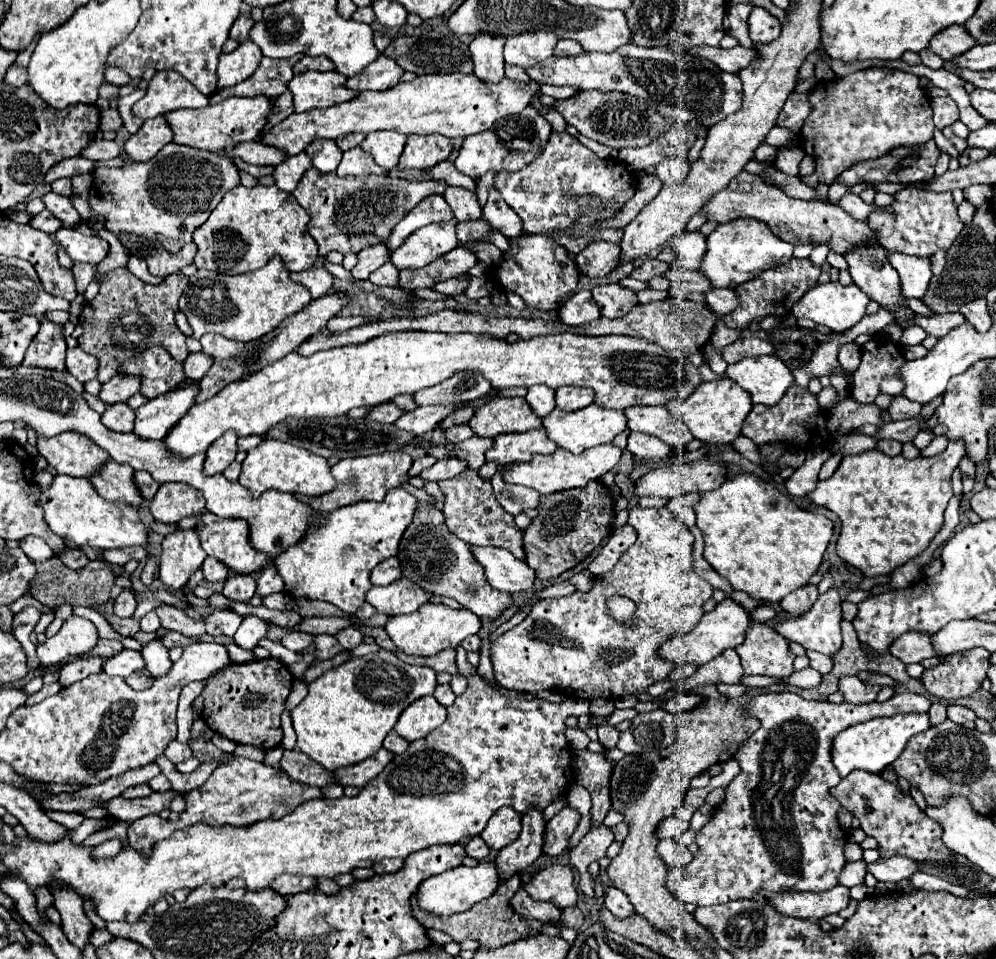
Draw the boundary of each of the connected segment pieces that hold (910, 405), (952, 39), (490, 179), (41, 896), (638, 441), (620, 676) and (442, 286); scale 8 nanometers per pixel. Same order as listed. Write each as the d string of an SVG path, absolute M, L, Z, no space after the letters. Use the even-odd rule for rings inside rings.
M896 396L888 406L888 414L892 420L906 420L906 418L916 418L920 414L920 408L922 404L906 400L904 396Z
M952 26L940 32L940 36L934 36L928 48L936 52L942 60L950 60L968 52L974 46L976 46L976 40L972 40L972 36L966 32L964 26Z
M488 172L482 176L477 183L476 194L478 196L478 202L482 208L485 206L490 189L493 187L494 183L494 172Z
M48 888L36 890L36 908L38 908L38 914L42 920L48 920L46 908L50 908L50 906L52 906L52 894L48 894Z
M630 432L630 436L628 436L628 450L634 456L642 458L642 460L664 458L664 456L670 456L674 452L668 444L664 444L656 436L650 436L650 434L644 434L644 432Z
M634 506L628 516L628 524L636 530L638 540L630 546L616 566L594 578L594 586L588 592L574 592L564 598L548 598L534 604L530 614L514 626L512 630L504 632L492 642L492 666L494 678L504 688L516 692L568 692L580 700L596 700L596 698L622 698L622 696L638 696L644 694L654 682L666 680L678 668L678 664L668 664L662 660L658 650L662 644L674 636L682 636L690 632L702 618L704 610L702 604L712 596L712 586L698 578L692 570L692 542L694 536L686 526L682 526L668 508L638 508ZM610 596L626 596L636 602L638 626L624 628L622 624L614 622L608 614L606 598Z
M462 274L458 278L450 278L446 282L438 282L434 286L434 290L442 292L442 294L448 294L448 296L458 296L458 294L464 294L468 282L470 282L470 274Z

